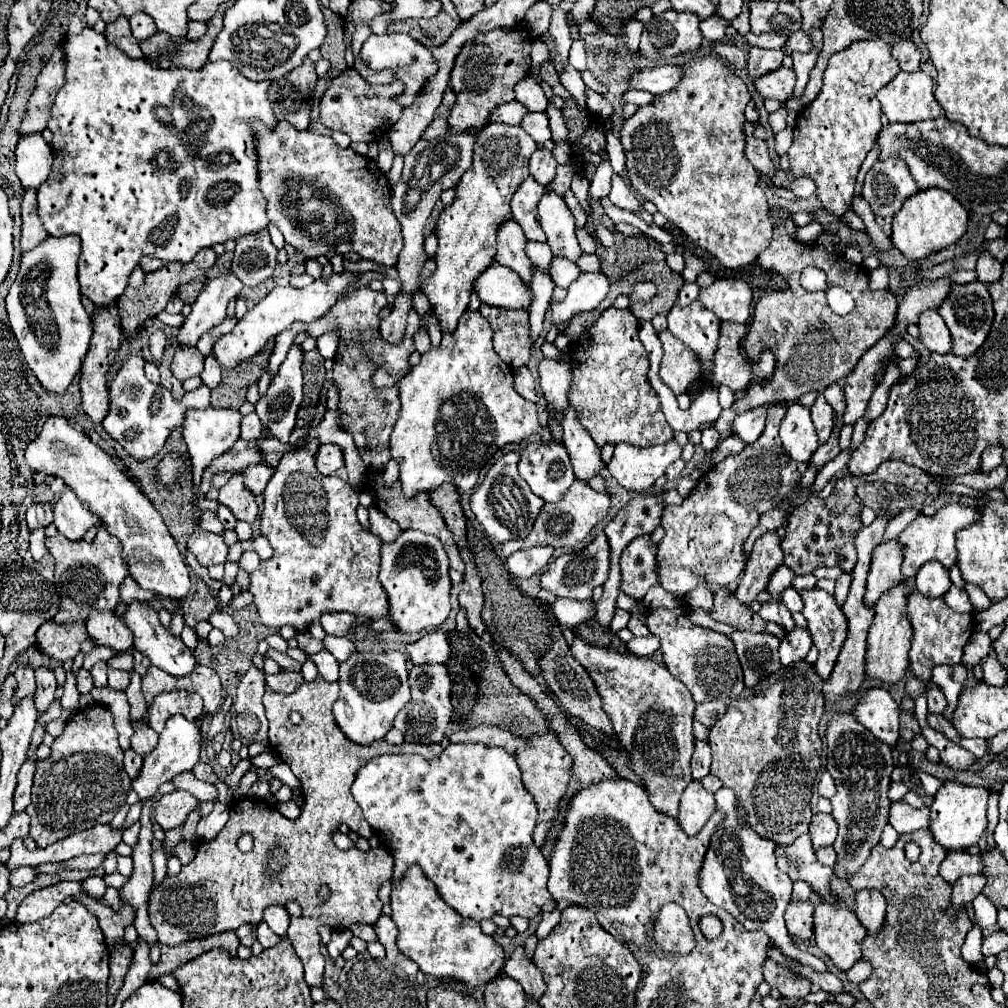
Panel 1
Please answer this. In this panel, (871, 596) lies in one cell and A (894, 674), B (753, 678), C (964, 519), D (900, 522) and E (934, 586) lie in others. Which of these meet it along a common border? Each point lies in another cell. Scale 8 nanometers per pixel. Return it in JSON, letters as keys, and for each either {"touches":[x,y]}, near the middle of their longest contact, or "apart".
{"A":{"touches":[887,591]},"B":"apart","C":{"touches":[901,557]},"D":{"touches":[889,538]},"E":"apart"}

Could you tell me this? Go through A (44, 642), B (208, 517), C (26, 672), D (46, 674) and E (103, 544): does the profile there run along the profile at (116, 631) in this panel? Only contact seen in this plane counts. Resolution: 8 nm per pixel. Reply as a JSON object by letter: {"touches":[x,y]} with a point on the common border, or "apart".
{"A":{"touches":[86,629]},"B":"apart","C":"apart","D":"apart","E":{"touches":[100,609]}}

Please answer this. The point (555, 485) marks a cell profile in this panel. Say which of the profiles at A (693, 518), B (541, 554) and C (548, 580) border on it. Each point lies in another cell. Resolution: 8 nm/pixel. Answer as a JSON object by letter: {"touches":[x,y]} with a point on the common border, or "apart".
{"A":"apart","B":"apart","C":"apart"}

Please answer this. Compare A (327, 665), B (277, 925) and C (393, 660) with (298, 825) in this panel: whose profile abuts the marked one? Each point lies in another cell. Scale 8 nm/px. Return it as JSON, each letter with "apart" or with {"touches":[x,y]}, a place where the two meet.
{"A":{"touches":[326,680]},"B":{"touches":[269,906]},"C":{"touches":[340,727]}}

